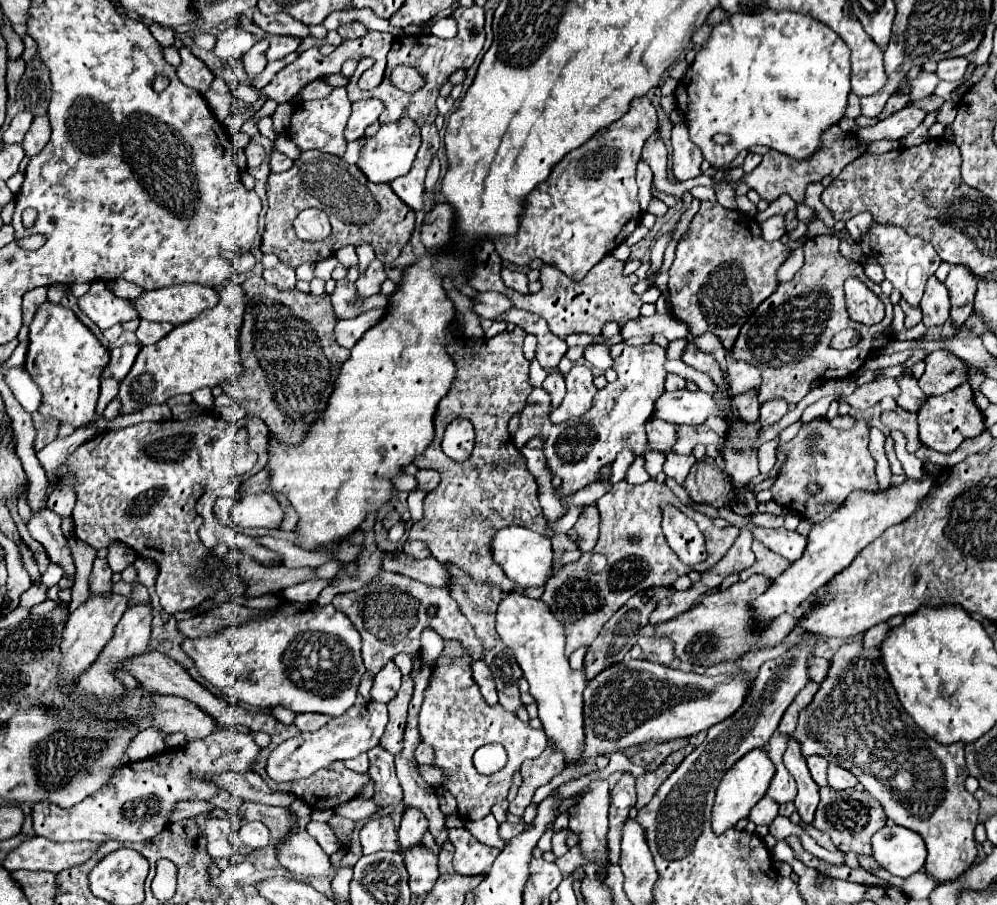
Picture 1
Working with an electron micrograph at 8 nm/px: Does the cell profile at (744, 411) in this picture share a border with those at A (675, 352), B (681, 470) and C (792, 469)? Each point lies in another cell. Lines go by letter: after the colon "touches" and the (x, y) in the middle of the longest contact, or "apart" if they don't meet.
A: apart
B: apart
C: apart

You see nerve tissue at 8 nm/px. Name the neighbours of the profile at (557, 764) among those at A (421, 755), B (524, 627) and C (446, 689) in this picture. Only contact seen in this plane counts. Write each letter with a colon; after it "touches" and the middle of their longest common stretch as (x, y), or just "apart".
A: apart
B: touches (558, 748)
C: touches (535, 757)

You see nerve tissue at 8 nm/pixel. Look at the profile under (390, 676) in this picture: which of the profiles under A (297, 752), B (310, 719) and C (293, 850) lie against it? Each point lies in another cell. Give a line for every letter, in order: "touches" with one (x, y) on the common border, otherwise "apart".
A: touches (379, 702)
B: apart
C: apart

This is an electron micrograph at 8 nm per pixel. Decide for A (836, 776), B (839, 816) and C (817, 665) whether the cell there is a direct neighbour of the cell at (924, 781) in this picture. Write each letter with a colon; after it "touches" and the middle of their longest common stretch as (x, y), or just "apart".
A: touches (846, 769)
B: touches (875, 798)
C: touches (828, 671)

